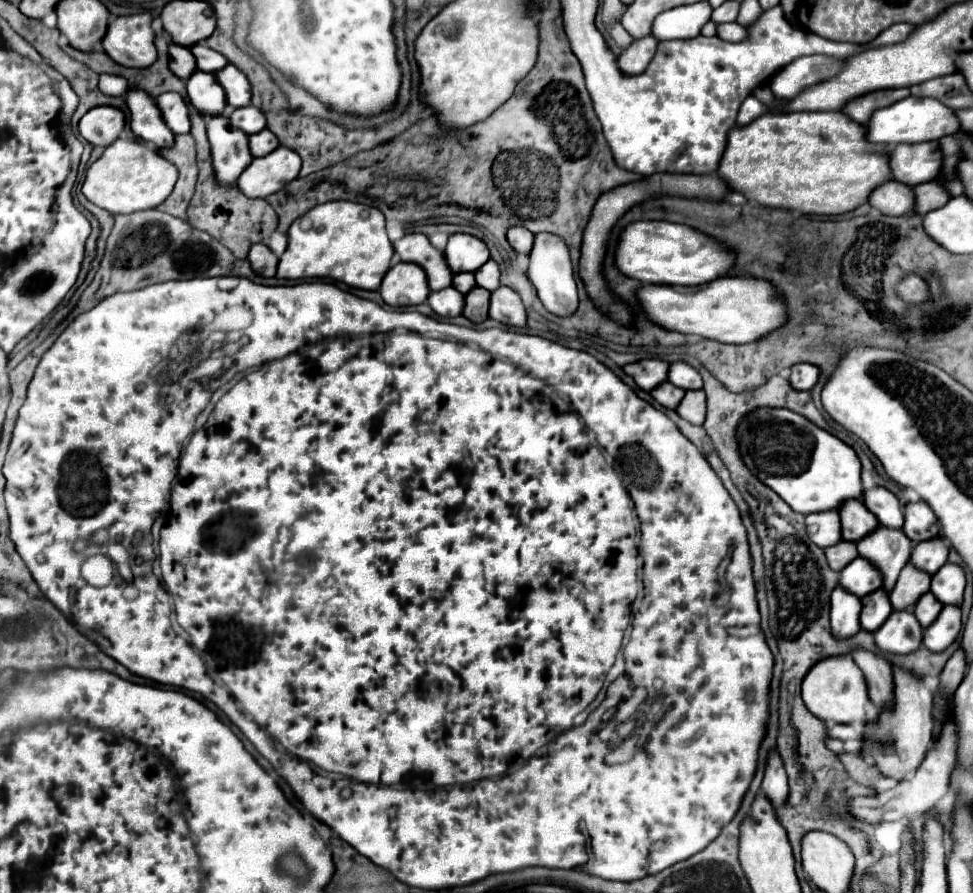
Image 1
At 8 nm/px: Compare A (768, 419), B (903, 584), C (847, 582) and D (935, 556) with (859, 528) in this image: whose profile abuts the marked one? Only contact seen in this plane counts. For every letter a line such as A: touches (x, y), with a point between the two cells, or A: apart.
A: touches (848, 499)
B: apart
C: apart
D: apart

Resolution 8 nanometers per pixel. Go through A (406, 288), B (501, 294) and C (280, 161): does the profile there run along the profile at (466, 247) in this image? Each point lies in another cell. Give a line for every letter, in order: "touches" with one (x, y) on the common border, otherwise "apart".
A: apart
B: apart
C: apart

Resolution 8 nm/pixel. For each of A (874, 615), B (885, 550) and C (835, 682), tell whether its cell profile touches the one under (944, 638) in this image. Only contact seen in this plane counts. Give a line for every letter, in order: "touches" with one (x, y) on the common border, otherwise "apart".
A: apart
B: apart
C: apart

